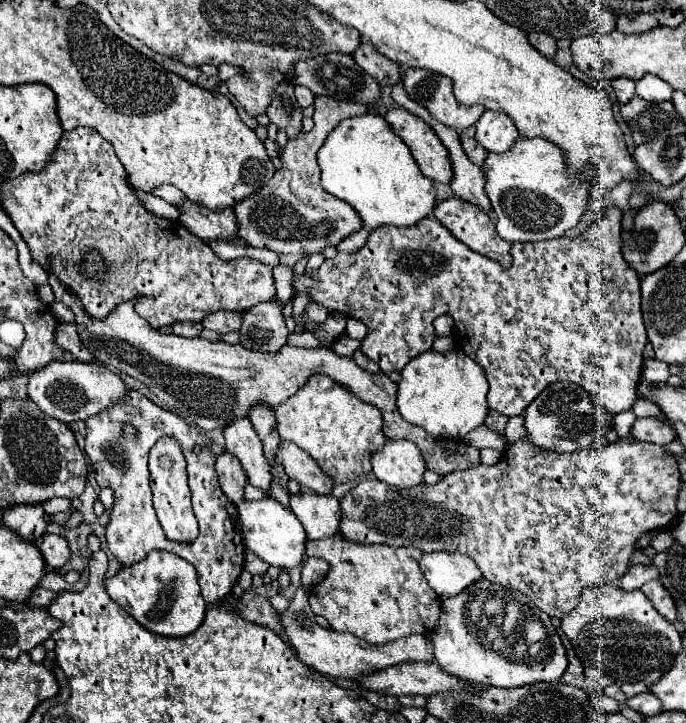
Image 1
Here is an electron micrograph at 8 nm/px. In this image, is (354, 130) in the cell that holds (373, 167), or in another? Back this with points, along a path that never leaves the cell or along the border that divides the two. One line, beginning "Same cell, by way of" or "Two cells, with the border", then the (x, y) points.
Same cell, by way of (365, 149)

